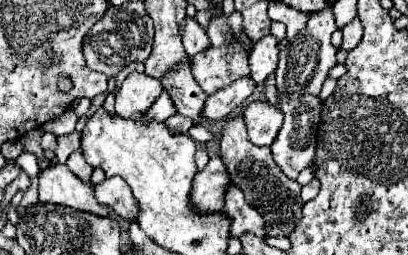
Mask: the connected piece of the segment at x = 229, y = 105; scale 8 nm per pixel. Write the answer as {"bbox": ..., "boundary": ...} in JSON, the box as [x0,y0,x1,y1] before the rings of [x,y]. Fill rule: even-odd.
{"bbox":[202,76,256,120],"boundary":[[[250,76],[232,82],[230,86],[226,86],[226,88],[222,88],[222,90],[218,90],[216,94],[208,96],[208,100],[206,100],[206,104],[204,104],[202,116],[212,118],[212,120],[226,118],[226,116],[232,114],[242,102],[246,102],[246,98],[252,94],[254,88],[256,88],[256,82],[254,82]]]}

